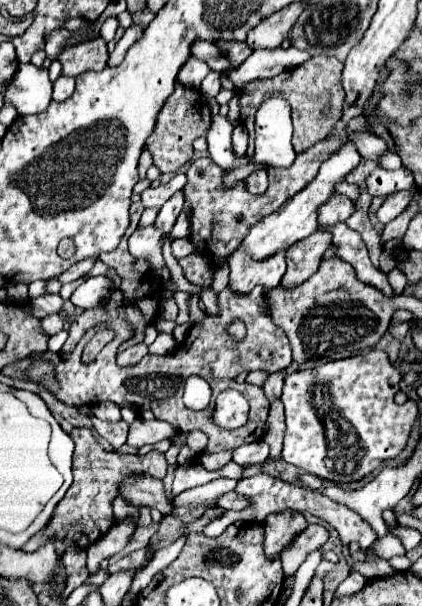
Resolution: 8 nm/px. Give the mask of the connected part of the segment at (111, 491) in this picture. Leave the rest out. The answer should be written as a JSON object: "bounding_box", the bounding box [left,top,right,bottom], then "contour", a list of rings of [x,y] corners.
{"bounding_box":[22,429,168,559],"contour":[[[72,429],[68,435],[76,443],[74,467],[72,467],[74,483],[66,491],[64,499],[58,503],[58,507],[56,507],[56,511],[50,519],[50,525],[46,525],[46,529],[42,529],[42,533],[38,533],[40,539],[30,539],[22,547],[22,551],[26,551],[26,553],[40,549],[46,541],[52,539],[54,543],[58,543],[56,553],[62,559],[62,555],[68,547],[86,549],[92,543],[96,543],[112,525],[116,525],[116,519],[114,519],[114,513],[112,513],[112,501],[116,499],[116,489],[120,487],[120,483],[112,483],[112,473],[120,481],[124,481],[132,475],[152,475],[156,479],[164,479],[164,475],[166,475],[168,463],[166,463],[164,455],[158,453],[158,451],[152,451],[144,457],[140,457],[140,455],[120,455],[116,451],[108,453],[98,445],[98,441],[94,439],[90,429]]]}

